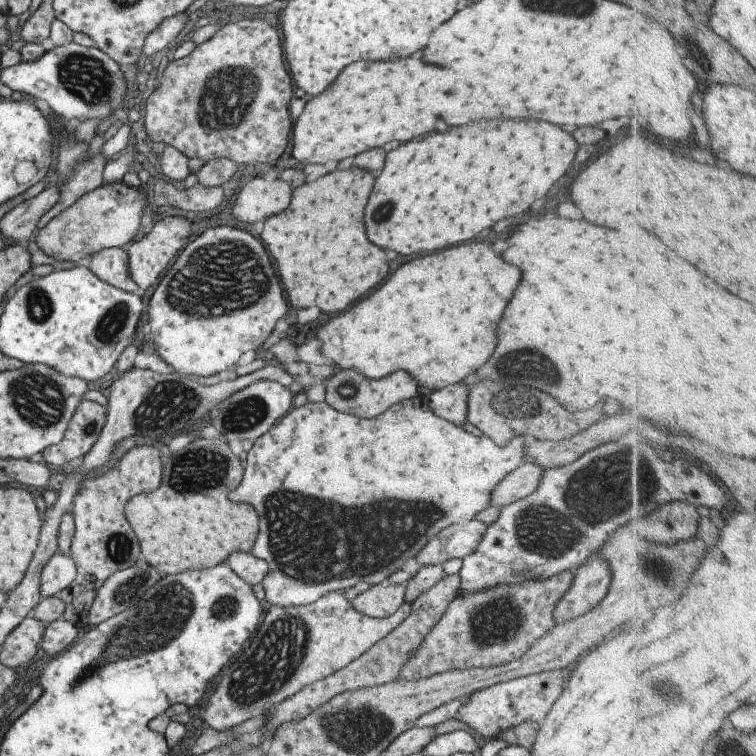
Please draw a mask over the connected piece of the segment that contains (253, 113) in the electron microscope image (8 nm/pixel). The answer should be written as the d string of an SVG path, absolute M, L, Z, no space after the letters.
M235 18L229 23L225 22L225 26L220 26L219 30L209 40L195 46L190 54L187 54L187 56L179 60L168 61L165 70L161 72L159 86L154 88L153 92L149 94L145 103L143 128L145 129L147 141L150 143L161 142L165 146L171 146L179 150L187 159L199 158L203 163L214 159L225 158L231 160L235 165L246 164L252 167L260 162L266 164L266 162L277 160L285 148L287 148L287 140L289 140L289 130L291 130L292 123L288 116L288 105L293 98L291 78L287 74L287 70L285 70L287 68L285 63L281 60L281 52L279 36L277 36L275 28L265 22L265 20Z

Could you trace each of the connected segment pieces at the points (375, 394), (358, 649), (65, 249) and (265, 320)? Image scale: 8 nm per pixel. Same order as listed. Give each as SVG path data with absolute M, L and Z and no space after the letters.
M337 368L323 385L325 386L325 404L329 404L337 412L355 414L359 418L375 418L377 414L387 410L387 406L413 398L417 392L415 380L405 372L393 372L391 376L385 376L381 380L367 380L361 374L355 374L353 370Z
M335 591L311 604L265 609L263 622L250 638L251 642L225 666L205 704L203 722L213 730L223 732L261 716L305 686L344 668L397 628L407 618L410 604L402 603L387 618L369 618L355 612L342 592Z
M121 181L105 184L81 196L79 200L52 218L41 230L36 231L37 248L57 262L81 260L102 249L122 248L133 240L142 224L145 194Z
M217 226L191 240L177 254L175 262L151 292L147 304L148 340L154 345L155 354L179 376L207 377L234 368L242 354L256 351L285 312L287 304L281 296L281 286L275 278L265 248L245 230Z

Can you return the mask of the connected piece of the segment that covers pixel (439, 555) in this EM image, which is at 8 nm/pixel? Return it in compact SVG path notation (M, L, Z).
M472 519L443 528L414 557L421 566L442 565L447 560L463 559L479 546L487 524Z

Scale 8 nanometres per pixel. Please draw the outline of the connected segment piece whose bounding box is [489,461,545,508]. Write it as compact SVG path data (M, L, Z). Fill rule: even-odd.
M530 461L523 462L511 474L507 474L501 482L495 484L495 488L491 490L489 507L502 508L531 495L531 492L535 492L543 472L545 469L541 466Z

